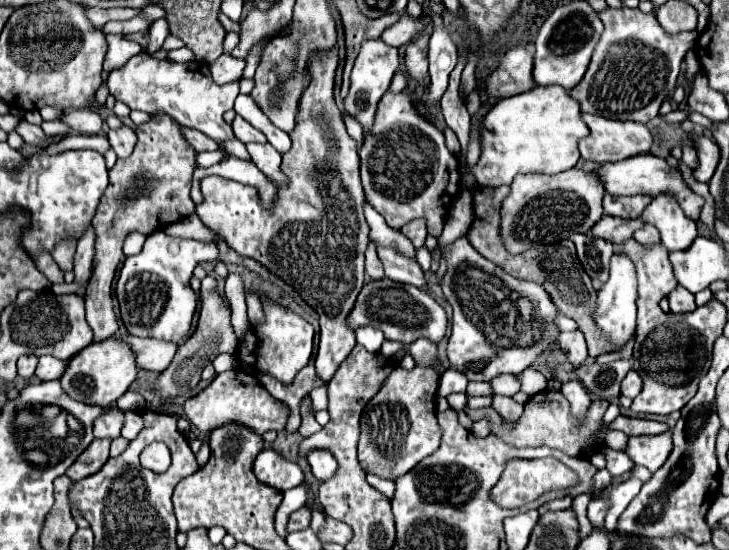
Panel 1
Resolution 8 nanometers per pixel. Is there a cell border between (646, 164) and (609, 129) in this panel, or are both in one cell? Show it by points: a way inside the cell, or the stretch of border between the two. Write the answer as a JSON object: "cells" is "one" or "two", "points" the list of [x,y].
{"cells":"two","points":[[596,166],[607,164],[610,162],[625,160],[631,158],[632,156],[650,153]]}

